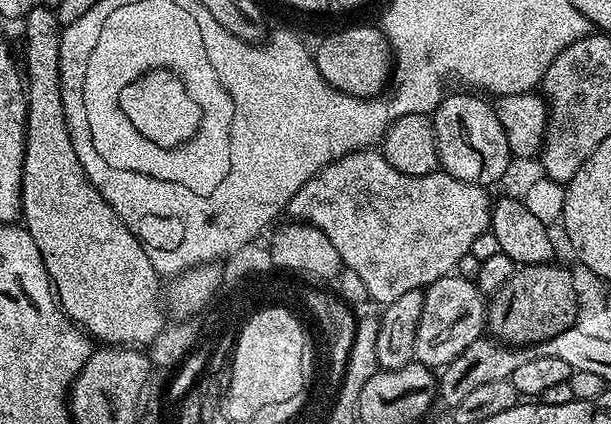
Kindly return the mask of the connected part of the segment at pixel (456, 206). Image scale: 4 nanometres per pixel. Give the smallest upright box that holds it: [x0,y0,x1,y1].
[286,150,492,306]

